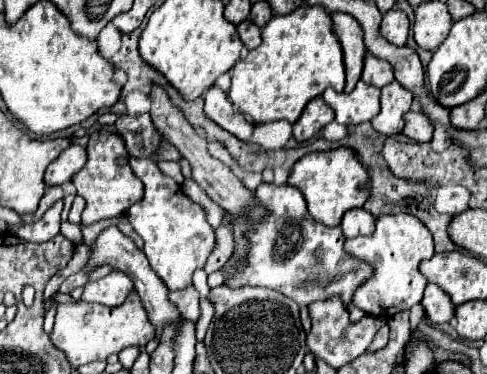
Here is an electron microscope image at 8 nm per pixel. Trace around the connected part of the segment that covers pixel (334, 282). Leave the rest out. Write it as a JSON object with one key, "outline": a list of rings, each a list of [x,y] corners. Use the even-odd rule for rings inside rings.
{"outline":[[[261,184],[255,190],[255,198],[269,210],[265,222],[251,224],[245,218],[233,220],[235,230],[235,258],[229,260],[225,270],[229,278],[225,280],[227,286],[265,286],[283,292],[285,296],[293,298],[299,306],[307,306],[315,300],[325,300],[339,294],[345,306],[351,302],[353,292],[371,276],[371,268],[361,264],[359,260],[351,258],[343,250],[343,234],[341,228],[331,228],[309,220],[307,204],[303,194],[291,184]],[[239,258],[247,258],[247,268],[241,274],[233,274],[233,266]],[[323,278],[331,278],[325,282]]]}

